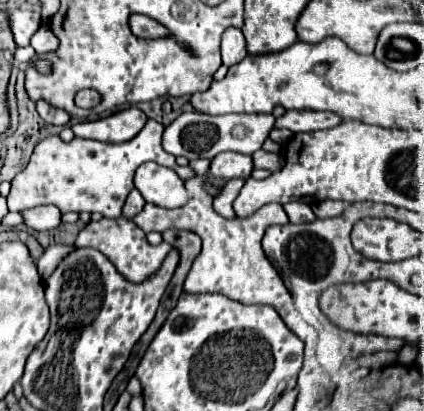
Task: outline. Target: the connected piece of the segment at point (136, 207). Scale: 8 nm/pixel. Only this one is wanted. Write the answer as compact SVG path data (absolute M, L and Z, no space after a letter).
M131 190L131 194L127 196L127 202L125 202L125 206L123 206L123 216L131 220L133 216L137 216L137 214L143 210L143 206L145 206L143 196L141 196L137 190Z

